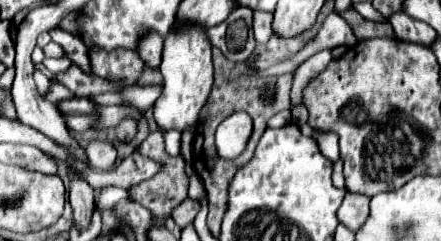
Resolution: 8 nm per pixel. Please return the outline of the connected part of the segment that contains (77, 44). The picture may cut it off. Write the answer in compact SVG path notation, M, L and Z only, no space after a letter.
M59 27L51 29L49 35L51 35L51 41L59 43L59 45L65 49L67 57L69 57L73 63L81 65L83 71L91 73L91 71L89 71L89 55L87 55L87 47L85 47L85 43L83 43L77 35L71 35L71 33L67 33L67 31L59 29Z

